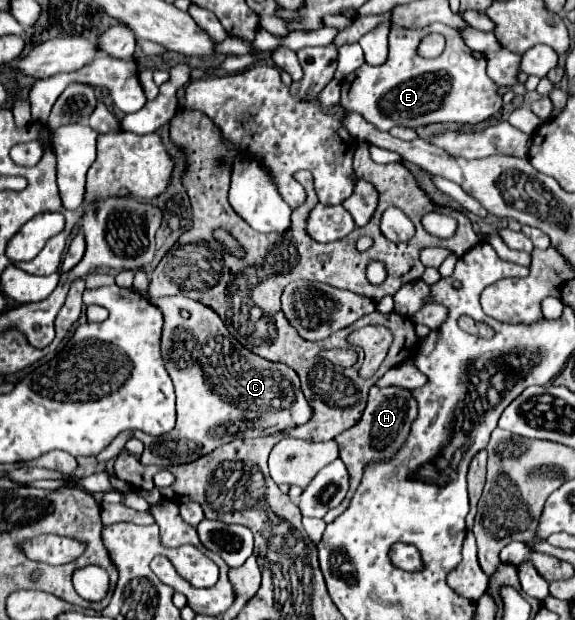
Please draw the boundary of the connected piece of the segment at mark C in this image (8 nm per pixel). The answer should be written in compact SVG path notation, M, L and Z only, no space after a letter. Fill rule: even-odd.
M185 295L163 297L153 301L165 315L161 351L165 369L173 379L175 395L177 395L177 425L171 433L161 437L151 437L141 431L133 431L133 437L145 443L145 451L141 455L143 465L183 465L191 463L223 443L239 437L265 437L273 433L281 433L285 429L299 427L311 419L311 407L301 391L299 379L289 379L289 367L283 363L261 363L261 357L245 349L225 327L219 315L193 301Z

